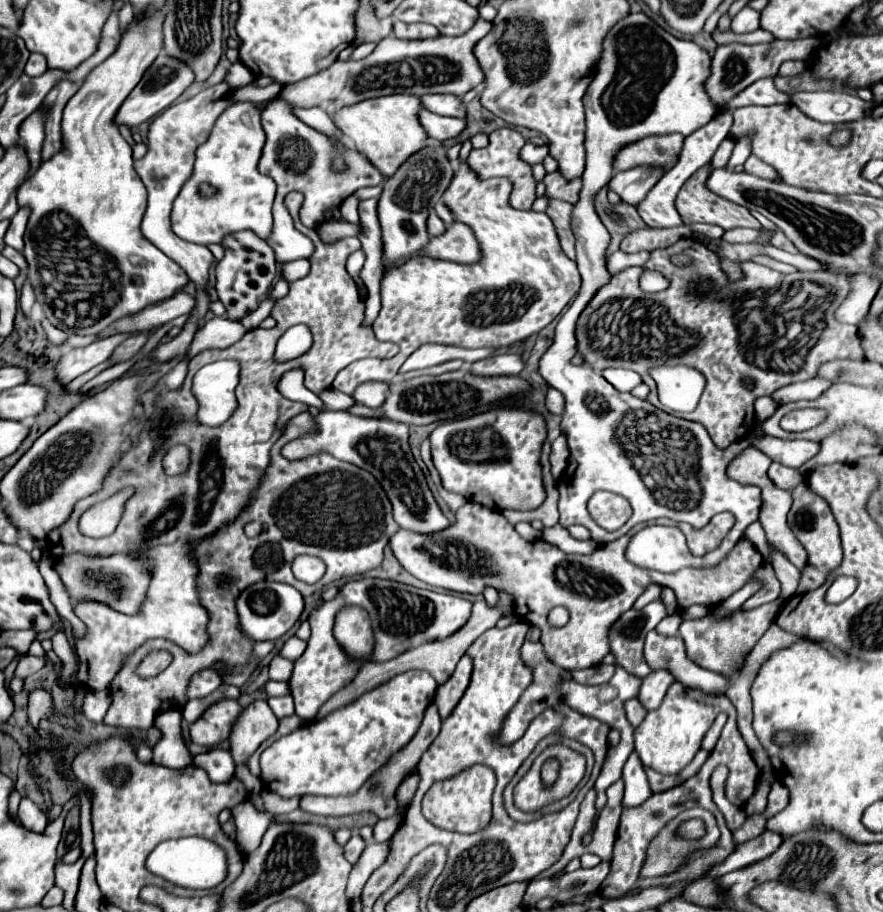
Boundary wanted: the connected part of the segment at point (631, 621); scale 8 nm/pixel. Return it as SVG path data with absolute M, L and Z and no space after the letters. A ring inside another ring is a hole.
M654 601L646 605L642 611L630 609L626 611L608 631L610 641L610 653L616 659L616 665L624 667L628 673L634 673L636 677L646 677L652 673L652 669L646 665L642 655L644 637L656 621L666 617L666 607L662 601ZM646 611L656 611L656 615L650 615Z

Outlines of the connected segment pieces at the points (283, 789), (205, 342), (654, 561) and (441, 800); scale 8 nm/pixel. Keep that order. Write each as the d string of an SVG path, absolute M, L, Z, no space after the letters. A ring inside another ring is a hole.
M406 671L364 693L354 703L332 711L322 721L280 737L260 757L264 785L282 797L354 795L394 753L410 743L436 687L438 683L428 671Z
M214 317L206 321L194 335L194 341L190 349L186 351L186 357L194 357L204 349L224 349L242 339L246 333L244 325L240 321L232 321L228 317Z
M648 525L642 531L638 531L628 543L626 557L628 557L630 563L634 563L638 567L654 569L654 571L662 571L662 573L676 573L684 567L702 569L702 557L694 557L688 551L684 533L676 527L664 527L664 525Z
M474 765L462 773L456 773L456 777L434 783L422 801L422 813L436 827L458 833L476 833L483 830L491 819L495 785L496 776L490 767ZM482 813L486 813L486 818L482 818Z

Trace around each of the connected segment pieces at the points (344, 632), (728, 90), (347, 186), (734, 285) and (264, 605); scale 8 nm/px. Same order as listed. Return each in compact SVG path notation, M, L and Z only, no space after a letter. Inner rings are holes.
M360 607L342 609L336 617L336 639L354 659L368 659L374 647L368 613Z
M808 37L808 39L794 39L794 41L772 41L766 45L720 45L712 57L712 65L710 65L710 77L704 81L704 89L706 93L712 97L714 107L718 111L726 111L728 103L742 93L746 87L750 87L754 81L758 79L766 79L766 77L776 77L778 75L778 67L782 61L788 59L800 59L804 61L806 57L810 57L814 53L814 49L818 47L816 37Z
M278 97L262 113L266 145L258 169L260 173L270 175L278 185L278 193L272 207L274 227L272 227L272 235L266 239L268 245L274 249L278 263L284 263L284 213L288 213L284 207L286 193L300 191L304 195L300 219L306 227L318 227L326 221L326 213L338 209L342 201L350 197L356 189L382 183L380 171L364 155L338 141L338 137L322 137L322 133L312 131L302 121L298 121L290 109L292 107L284 105L284 101ZM334 157L342 157L342 161L346 161L346 169L336 171Z
M682 239L682 241L676 241L674 245L666 247L666 249L656 249L650 253L650 259L646 261L644 267L628 267L626 271L618 273L610 283L606 283L602 289L598 289L598 293L592 297L590 305L584 309L582 317L580 317L580 329L576 329L576 341L578 341L578 353L584 357L584 363L588 363L594 371L602 373L604 369L608 367L624 367L624 369L632 369L636 373L640 373L644 377L644 383L650 387L650 393L648 393L648 401L662 409L662 403L658 401L656 397L656 389L654 389L654 379L650 377L650 369L654 369L654 365L690 365L694 369L698 369L704 377L706 377L706 389L702 391L702 397L698 401L698 407L692 411L692 413L674 413L682 419L688 419L688 421L696 421L700 425L706 427L706 431L710 433L712 441L716 443L716 447L720 449L726 449L730 443L746 437L752 427L754 427L754 407L752 407L752 401L756 397L762 397L762 395L770 395L772 391L776 391L778 387L782 385L790 385L790 383L796 383L796 381L806 381L806 379L812 379L816 375L816 369L824 363L824 361L832 361L832 359L862 359L862 345L860 345L860 339L858 339L858 331L854 325L838 325L834 319L832 319L832 313L834 309L844 301L844 297L848 295L850 287L848 287L848 281L844 275L838 275L838 273L824 273L824 271L816 271L816 273L790 273L790 275L784 275L784 273L778 273L778 271L772 271L764 265L758 265L758 263L752 263L752 261L746 261L742 263L742 269L744 269L744 277L740 281L730 281L728 275L724 273L722 265L720 265L720 257L710 251L704 243L696 241L696 239ZM672 255L690 255L690 263L686 265L674 265L672 263ZM646 269L654 269L658 273L662 273L670 285L668 289L664 291L658 291L658 293L646 293L640 289L640 275L646 271ZM744 379L752 379L754 381L754 389L744 389L742 381Z
M260 581L240 593L236 609L240 617L240 629L242 633L246 633L246 637L250 637L252 641L276 641L298 621L304 609L304 601L302 595L286 583Z

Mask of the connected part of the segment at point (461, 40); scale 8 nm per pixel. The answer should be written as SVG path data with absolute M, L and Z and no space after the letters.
M478 19L474 27L460 37L444 37L438 35L434 39L420 41L402 41L396 37L386 37L376 43L376 49L362 61L334 61L334 65L322 69L322 73L314 73L314 77L306 77L302 81L284 85L280 95L290 105L298 107L316 107L324 99L336 99L344 105L354 105L364 99L384 97L392 93L408 93L408 95L426 95L426 93L452 93L456 97L464 97L470 89L476 89L484 81L482 67L478 59L474 59L474 45L488 35L492 25L484 19Z

